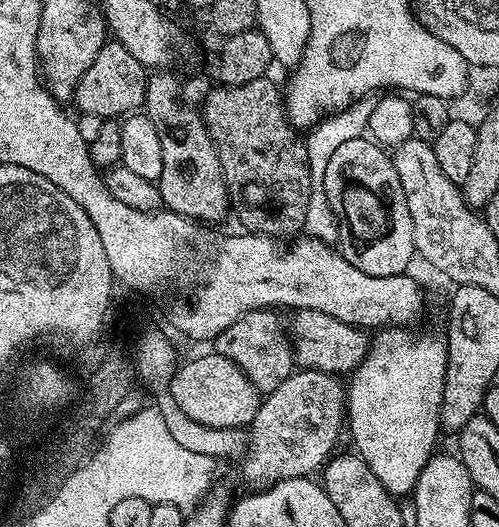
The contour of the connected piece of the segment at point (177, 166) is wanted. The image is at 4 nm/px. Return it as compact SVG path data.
M154 72L146 79L146 105L144 112L156 132L160 136L161 162L164 164L158 177L158 191L162 197L162 204L165 209L176 212L185 218L192 218L203 224L218 224L225 216L226 210L231 209L230 195L226 192L226 181L220 168L220 156L210 139L210 132L201 113L193 106L187 106L182 101L180 93L179 75L166 74L170 72Z

